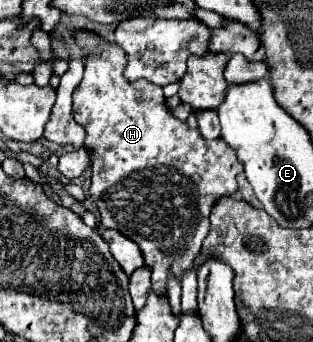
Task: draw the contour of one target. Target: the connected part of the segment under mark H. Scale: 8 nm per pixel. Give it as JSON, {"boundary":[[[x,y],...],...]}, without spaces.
{"boundary":[[[77,29],[71,35],[75,45],[85,53],[85,75],[73,93],[73,117],[85,127],[85,147],[93,151],[89,197],[99,207],[101,225],[105,229],[117,229],[141,247],[145,265],[153,269],[153,289],[165,293],[167,271],[181,277],[185,269],[191,269],[193,259],[199,255],[203,239],[209,233],[209,213],[213,203],[221,195],[233,195],[237,191],[235,177],[243,167],[237,161],[237,155],[225,147],[223,139],[205,141],[197,129],[191,131],[187,123],[173,117],[167,105],[163,105],[163,87],[149,81],[127,81],[123,75],[127,65],[125,51],[105,41],[95,31]]]}

